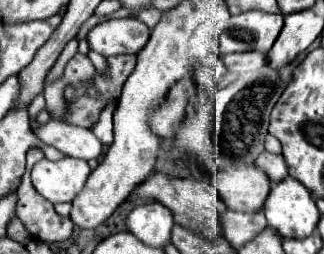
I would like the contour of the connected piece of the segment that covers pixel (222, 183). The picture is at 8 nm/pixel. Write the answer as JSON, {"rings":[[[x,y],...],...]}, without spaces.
{"rings":[[[254,165],[226,167],[216,173],[216,187],[230,211],[258,213],[270,193],[268,177]]]}

